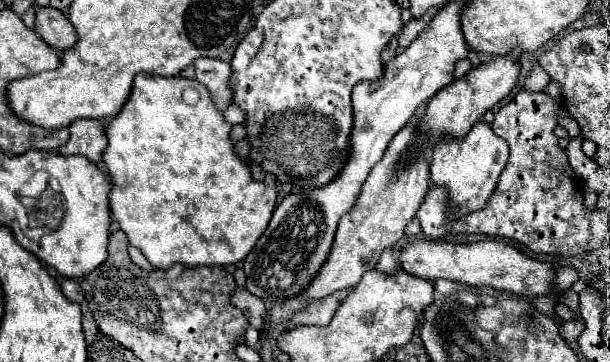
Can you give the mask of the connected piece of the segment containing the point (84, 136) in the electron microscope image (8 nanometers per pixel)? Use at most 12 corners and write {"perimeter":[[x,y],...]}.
{"perimeter":[[78,119],[62,155],[82,155],[92,163],[108,145],[98,119]]}

